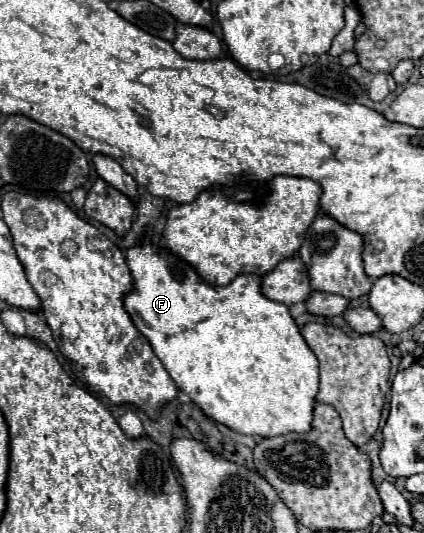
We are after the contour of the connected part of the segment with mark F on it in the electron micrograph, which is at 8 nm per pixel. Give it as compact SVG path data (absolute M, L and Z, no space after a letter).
M144 243L144 247L136 245L136 247L128 249L126 261L128 261L128 267L134 277L134 289L124 299L126 311L130 313L138 331L150 341L154 353L158 355L158 359L162 361L162 365L170 373L170 377L176 381L180 391L184 391L208 417L212 417L218 423L224 423L226 427L230 427L242 435L278 437L278 435L286 435L286 433L310 433L312 431L312 411L314 411L316 393L318 393L318 359L316 359L314 351L308 347L308 343L304 341L304 337L300 335L300 329L294 323L294 319L290 317L288 307L284 303L276 303L262 295L258 275L238 275L228 287L222 287L222 289L212 287L212 285L206 285L192 267L184 265L182 259L176 259L172 253L156 247L156 243Z

